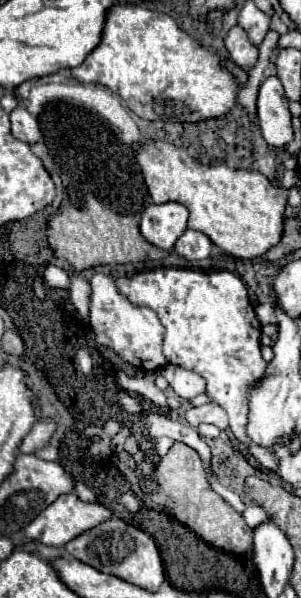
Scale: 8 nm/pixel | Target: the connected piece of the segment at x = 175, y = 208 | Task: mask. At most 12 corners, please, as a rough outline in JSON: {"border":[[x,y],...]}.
{"border":[[182,203],[150,205],[142,237],[166,251],[186,231]]}

